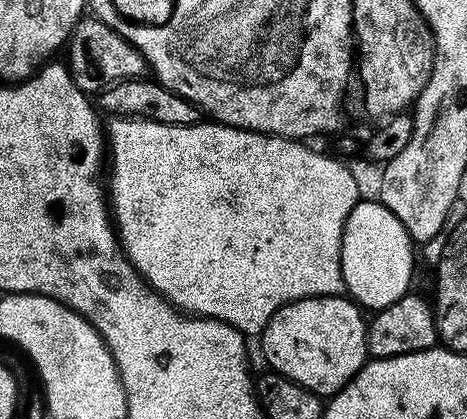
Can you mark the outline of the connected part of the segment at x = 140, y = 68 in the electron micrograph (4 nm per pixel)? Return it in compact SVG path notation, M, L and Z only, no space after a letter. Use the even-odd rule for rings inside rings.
M93 16L81 17L72 28L66 45L67 52L68 72L74 78L74 84L85 94L99 93L119 80L141 79L148 70L141 52L127 37Z

